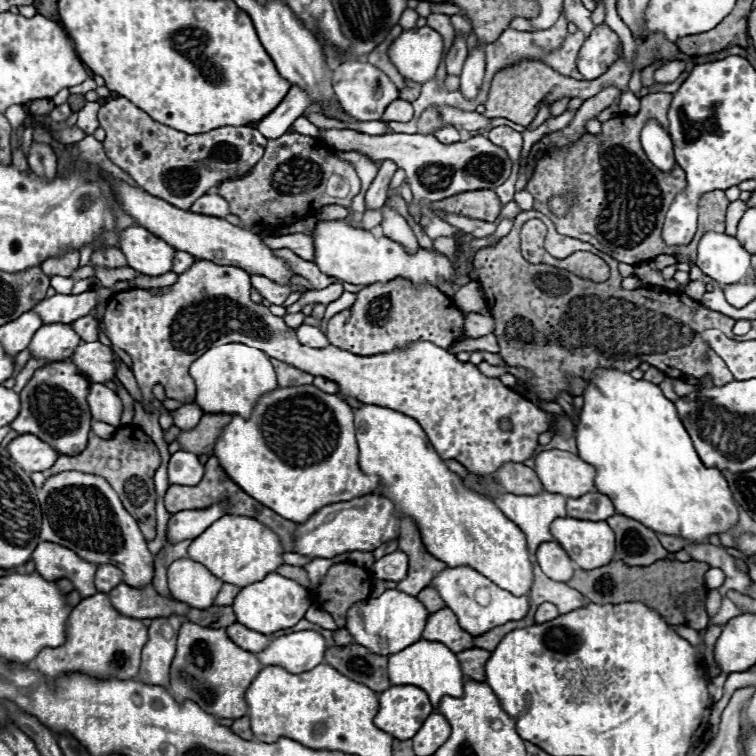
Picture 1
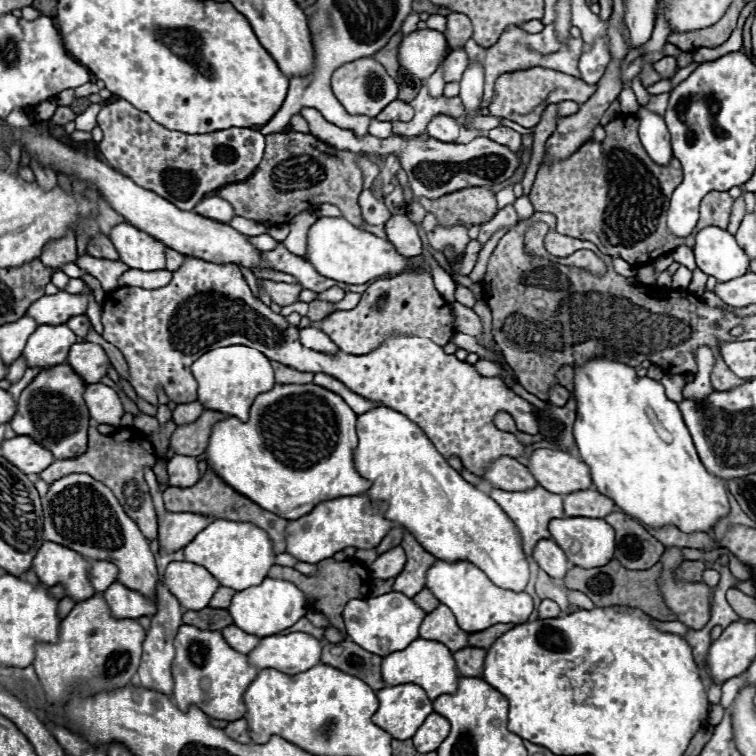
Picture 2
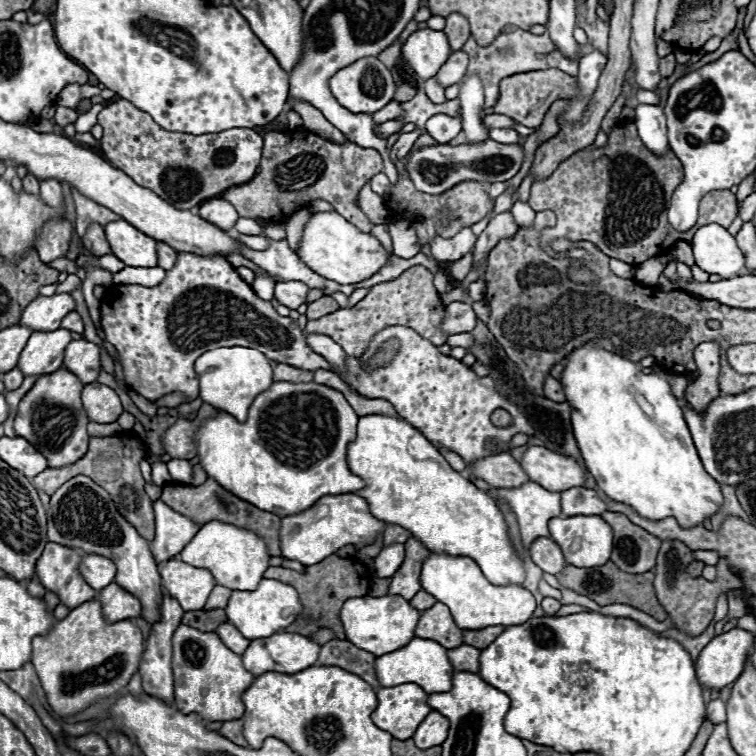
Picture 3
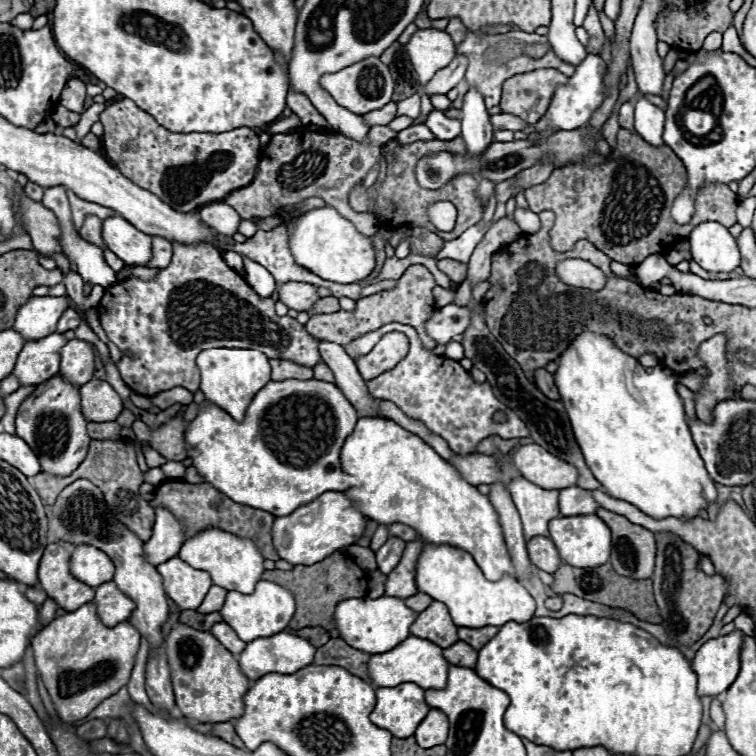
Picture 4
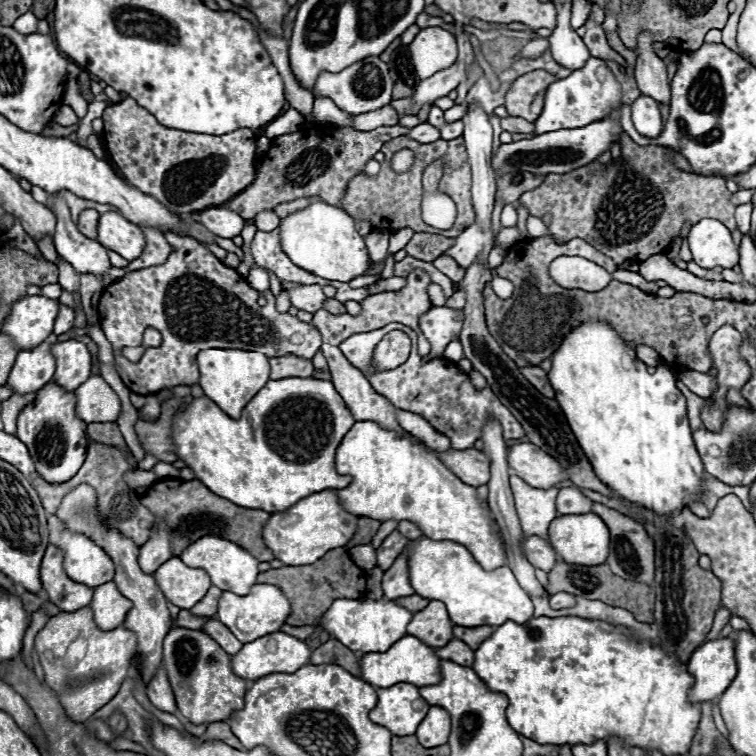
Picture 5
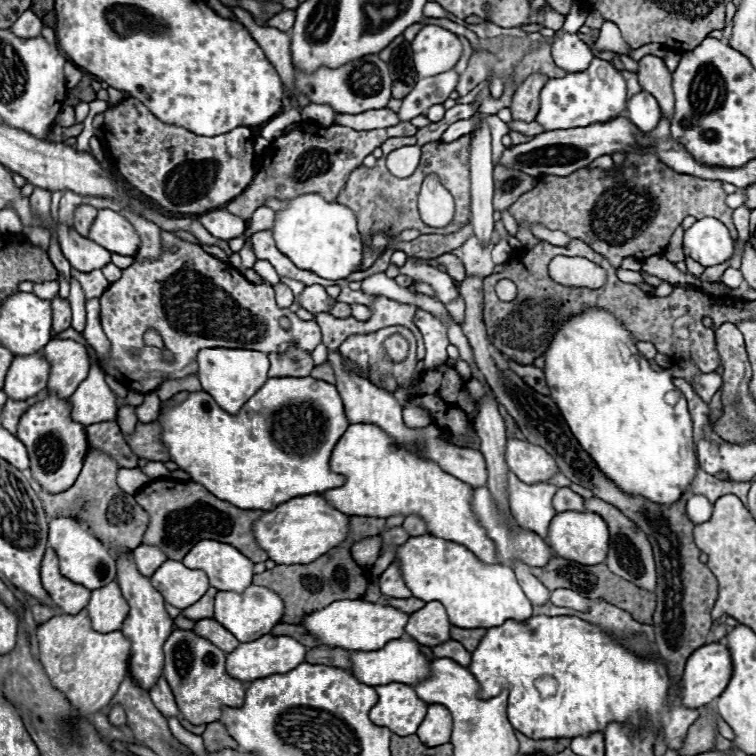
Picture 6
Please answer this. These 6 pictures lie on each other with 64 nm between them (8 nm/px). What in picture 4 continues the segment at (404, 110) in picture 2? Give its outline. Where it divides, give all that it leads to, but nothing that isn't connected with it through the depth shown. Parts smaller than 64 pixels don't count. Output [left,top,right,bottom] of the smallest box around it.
[364,102,396,126]

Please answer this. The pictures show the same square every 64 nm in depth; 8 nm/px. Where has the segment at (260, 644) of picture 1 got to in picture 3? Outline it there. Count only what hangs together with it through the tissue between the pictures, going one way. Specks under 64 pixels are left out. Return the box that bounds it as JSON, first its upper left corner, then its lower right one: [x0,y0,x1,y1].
[216,624,250,654]

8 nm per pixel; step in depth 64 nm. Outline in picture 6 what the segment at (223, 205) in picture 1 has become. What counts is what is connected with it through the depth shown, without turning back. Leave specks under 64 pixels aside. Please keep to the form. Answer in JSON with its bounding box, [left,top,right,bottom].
[200,208,246,240]

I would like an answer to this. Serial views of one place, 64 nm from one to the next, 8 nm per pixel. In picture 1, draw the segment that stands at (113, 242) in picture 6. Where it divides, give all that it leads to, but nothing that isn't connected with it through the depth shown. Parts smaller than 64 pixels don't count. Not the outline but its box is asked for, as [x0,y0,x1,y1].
[120,228,176,276]

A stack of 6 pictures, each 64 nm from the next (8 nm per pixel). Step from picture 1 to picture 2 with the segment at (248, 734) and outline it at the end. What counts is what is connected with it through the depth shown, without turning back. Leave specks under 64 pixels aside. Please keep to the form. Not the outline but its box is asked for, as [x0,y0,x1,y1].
[224,718,252,744]

